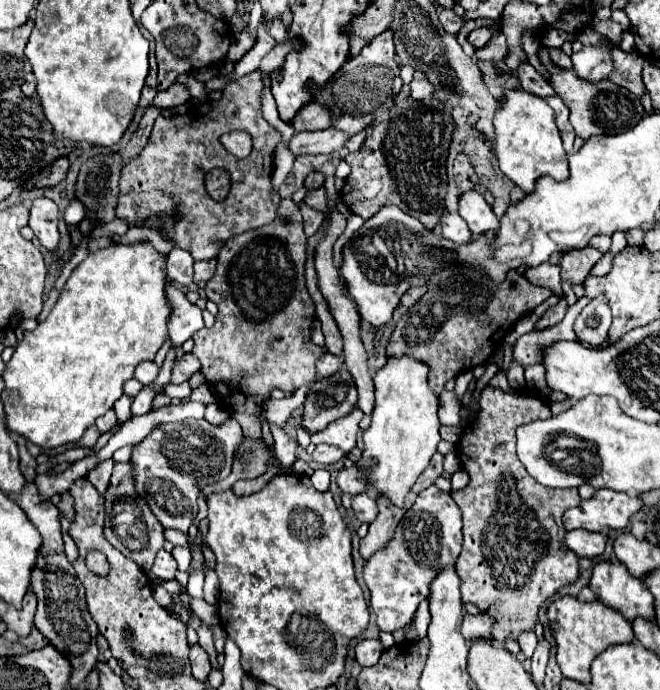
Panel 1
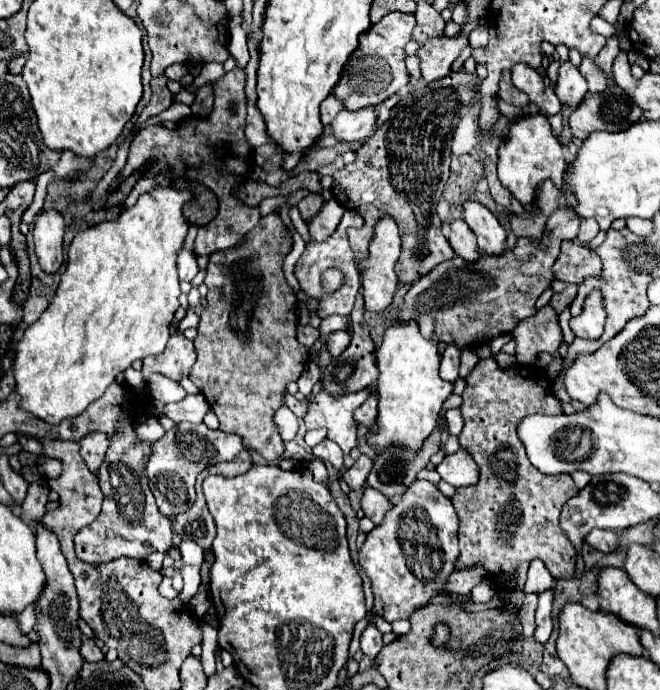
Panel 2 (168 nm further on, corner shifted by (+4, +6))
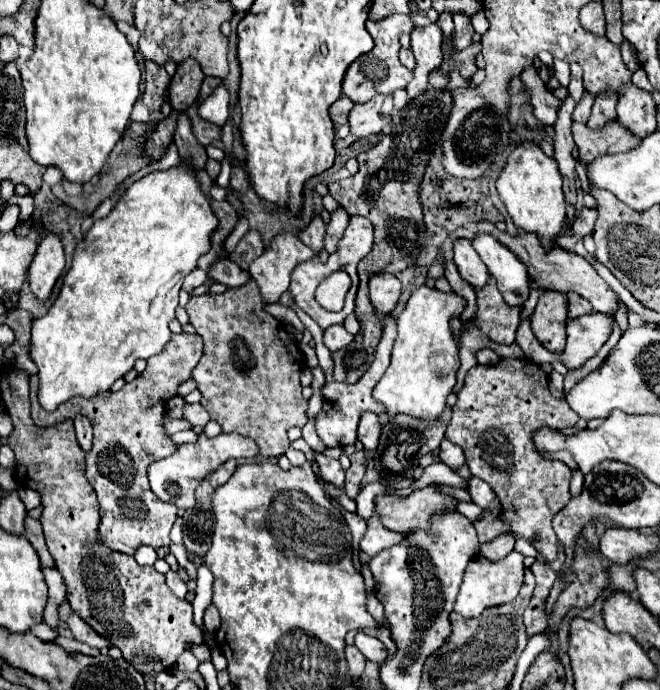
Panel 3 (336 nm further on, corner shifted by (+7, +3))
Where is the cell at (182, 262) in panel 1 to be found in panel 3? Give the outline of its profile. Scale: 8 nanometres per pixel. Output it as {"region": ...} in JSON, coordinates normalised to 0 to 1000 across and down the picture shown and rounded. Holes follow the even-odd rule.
{"region":[[[297,388],[297,391],[291,391],[291,394],[279,403],[276,417],[279,417],[282,423],[288,423],[288,420],[294,420],[297,414],[306,414],[309,409],[312,409],[312,394],[303,391],[303,388]]]}

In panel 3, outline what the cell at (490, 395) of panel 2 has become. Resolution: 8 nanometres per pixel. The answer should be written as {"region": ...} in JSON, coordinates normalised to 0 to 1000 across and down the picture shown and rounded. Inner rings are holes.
{"region":[[[761,519],[748,530],[718,530],[706,542],[706,554],[694,568],[694,583],[685,591],[685,609],[676,623],[676,635],[697,646],[706,658],[709,678],[715,690],[724,690],[755,719],[761,730],[758,748],[733,739],[733,745],[718,754],[718,765],[724,771],[727,788],[748,783],[758,774],[776,774],[779,783],[797,780],[827,814],[839,814],[845,809],[845,783],[836,768],[836,751],[845,739],[852,739],[864,728],[864,687],[867,681],[848,667],[824,667],[806,643],[806,626],[821,617],[836,620],[867,620],[876,612],[873,597],[861,588],[858,580],[845,580],[830,565],[830,542],[803,522],[773,522]]]}

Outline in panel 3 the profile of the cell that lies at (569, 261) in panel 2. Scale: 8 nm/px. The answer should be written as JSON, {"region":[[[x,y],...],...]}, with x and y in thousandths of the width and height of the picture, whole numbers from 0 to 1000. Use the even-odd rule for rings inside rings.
{"region":[[[727,322],[724,336],[739,336],[745,342],[752,342],[764,357],[770,357],[797,383],[806,406],[815,409],[821,417],[842,417],[845,423],[864,423],[867,420],[867,423],[876,423],[879,429],[885,429],[903,452],[930,452],[930,446],[933,446],[930,420],[906,400],[900,386],[891,377],[885,377],[882,371],[876,371],[864,362],[852,362],[845,357],[839,357],[836,362],[827,362],[818,354],[818,345],[812,339],[788,336],[785,342],[773,342],[770,336],[758,336],[748,325],[739,325],[739,322]]]}

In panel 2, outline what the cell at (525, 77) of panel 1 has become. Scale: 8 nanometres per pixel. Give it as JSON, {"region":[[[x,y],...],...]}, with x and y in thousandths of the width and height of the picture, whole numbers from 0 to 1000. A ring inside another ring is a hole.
{"region":[[[783,91],[777,100],[777,123],[792,132],[805,149],[811,149],[817,155],[817,161],[826,167],[826,170],[835,170],[835,167],[844,167],[850,161],[850,149],[841,138],[841,132],[823,117],[823,112],[802,94],[795,91]]]}

